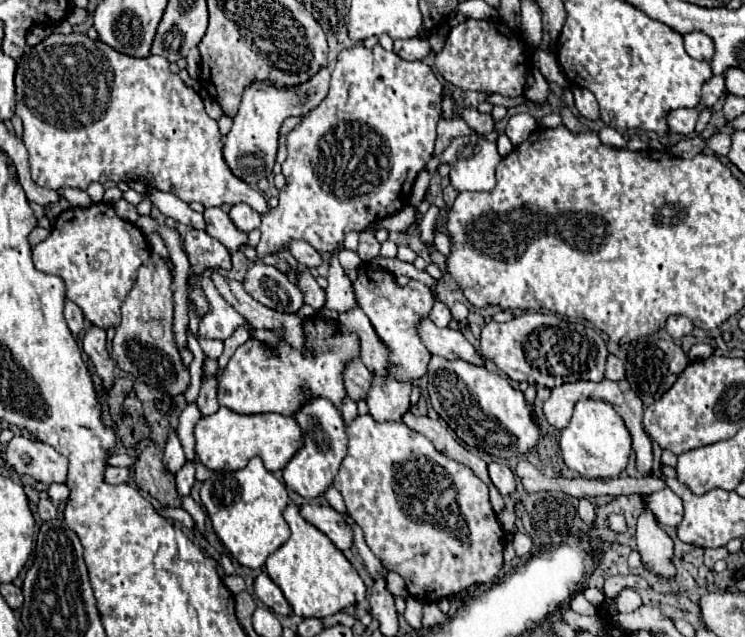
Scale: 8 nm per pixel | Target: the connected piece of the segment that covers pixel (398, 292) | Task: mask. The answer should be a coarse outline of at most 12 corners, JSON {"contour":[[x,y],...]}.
{"contour":[[361,263],[351,289],[389,373],[367,393],[377,421],[399,421],[431,353],[419,323],[437,297],[421,281]]}

